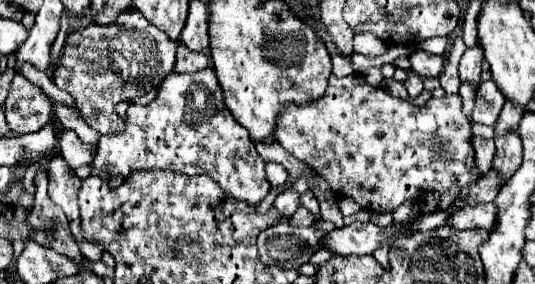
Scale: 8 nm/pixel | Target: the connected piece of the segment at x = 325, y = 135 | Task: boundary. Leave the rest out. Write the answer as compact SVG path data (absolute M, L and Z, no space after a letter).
M352 73L348 77L336 77L332 75L330 77L330 83L328 83L328 89L326 89L326 95L322 99L318 99L316 103L306 103L304 107L300 105L288 105L280 117L278 117L278 125L276 125L276 141L288 151L292 153L294 157L306 161L314 171L318 171L322 175L322 179L330 185L332 191L336 191L340 197L352 197L362 209L370 209L370 211L378 211L378 213L384 213L384 211L394 211L396 207L400 207L402 203L406 203L408 199L418 199L422 193L430 193L430 191L438 191L442 193L444 189L448 187L458 187L460 191L464 191L466 187L470 187L472 183L478 183L480 181L480 169L476 167L476 155L474 155L474 147L472 147L472 123L470 119L466 119L466 115L462 113L462 99L460 95L444 95L440 99L436 97L430 97L424 105L414 105L406 99L398 99L398 97L392 97L388 95L382 87L374 89L370 87L366 81L364 81L364 75L358 75L358 73Z

